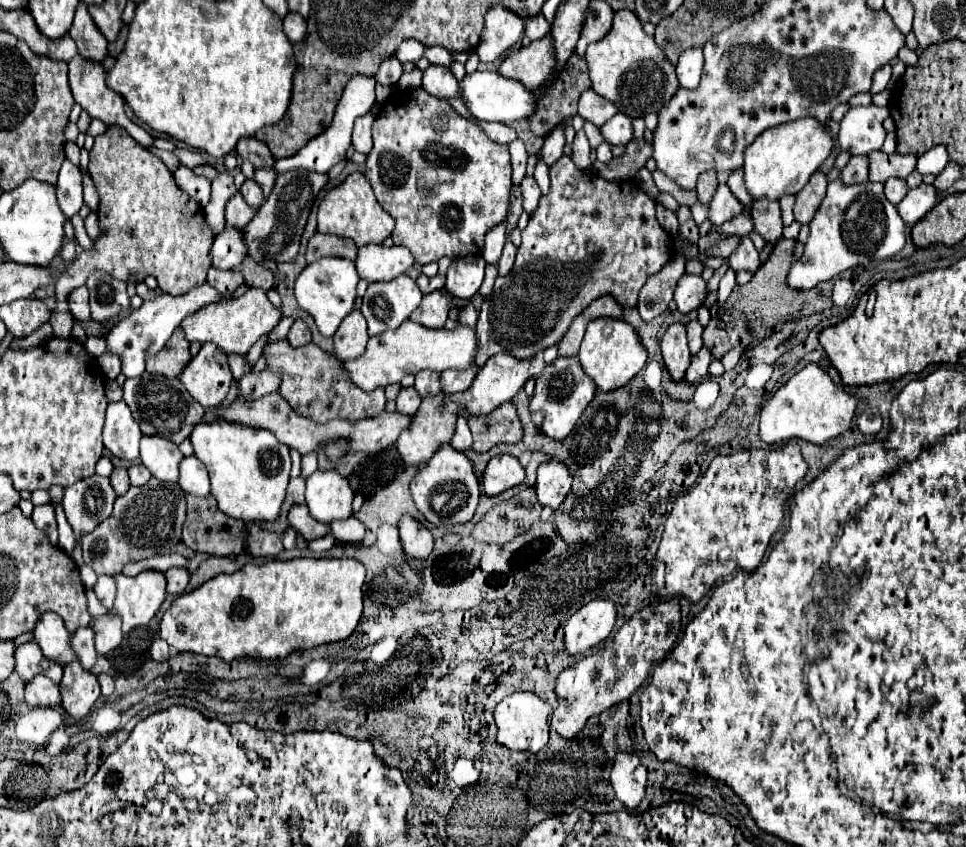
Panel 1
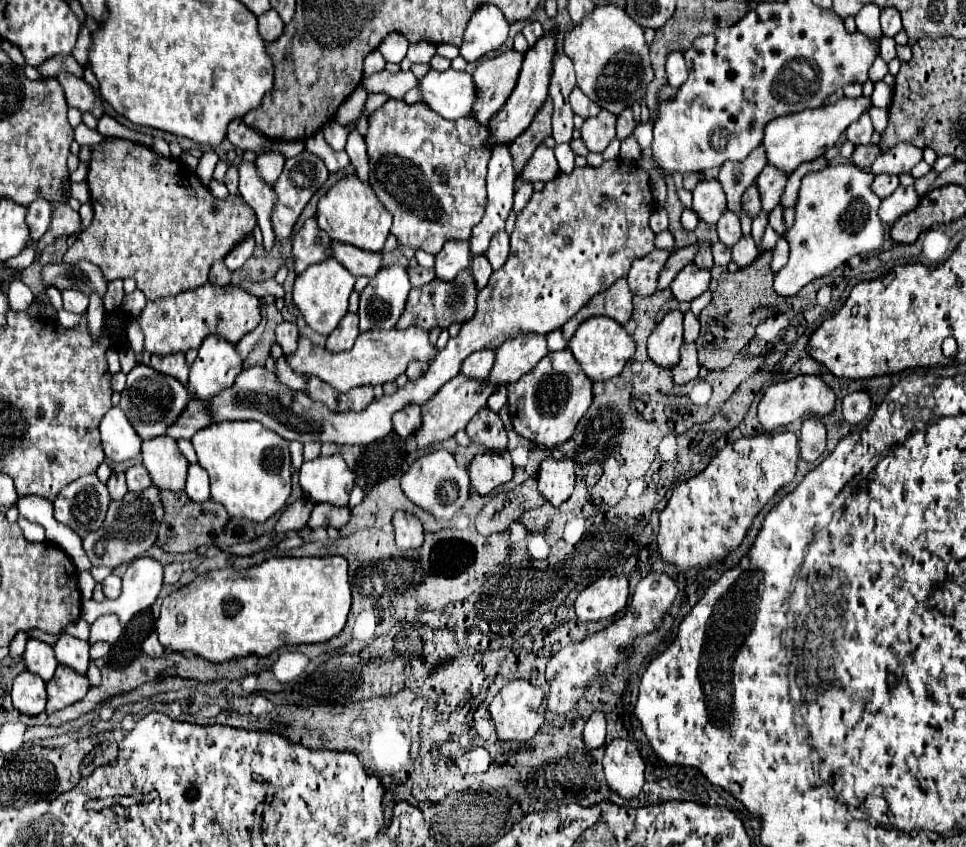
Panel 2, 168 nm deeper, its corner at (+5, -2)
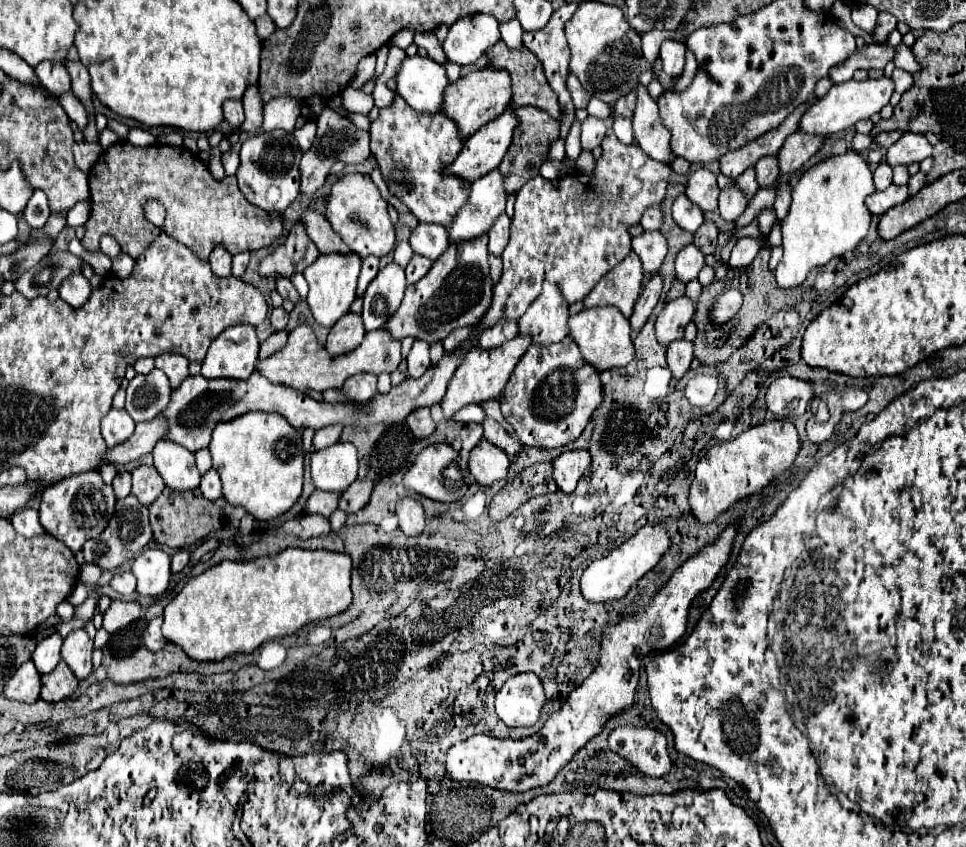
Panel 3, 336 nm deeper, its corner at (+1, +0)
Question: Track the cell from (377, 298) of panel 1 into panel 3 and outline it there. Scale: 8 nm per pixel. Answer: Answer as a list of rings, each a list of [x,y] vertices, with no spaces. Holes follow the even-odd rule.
[[[396,262],[386,264],[380,268],[374,282],[370,282],[368,290],[364,292],[364,310],[362,320],[366,330],[384,328],[386,320],[400,308],[404,290],[406,290],[406,274],[404,268]]]

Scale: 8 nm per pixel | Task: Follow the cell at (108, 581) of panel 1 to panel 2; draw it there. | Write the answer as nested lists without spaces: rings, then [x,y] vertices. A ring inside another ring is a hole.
[[[110,574],[110,576],[102,582],[102,586],[104,586],[106,598],[118,598],[120,592],[122,592],[122,580],[120,580],[116,574]]]

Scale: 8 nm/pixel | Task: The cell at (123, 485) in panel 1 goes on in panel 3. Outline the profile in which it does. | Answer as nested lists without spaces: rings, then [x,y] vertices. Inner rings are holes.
[[[126,470],[118,472],[118,476],[112,482],[112,488],[114,488],[116,498],[126,498],[130,494],[130,472]]]

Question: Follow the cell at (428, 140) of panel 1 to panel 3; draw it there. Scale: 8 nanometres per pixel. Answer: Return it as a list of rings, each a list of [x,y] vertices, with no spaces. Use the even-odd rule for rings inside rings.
[[[400,96],[380,110],[380,116],[370,126],[372,156],[388,184],[392,196],[402,200],[412,214],[424,224],[442,224],[448,228],[458,210],[470,198],[470,184],[462,178],[444,174],[446,164],[452,164],[464,146],[458,126],[446,114],[414,112]]]

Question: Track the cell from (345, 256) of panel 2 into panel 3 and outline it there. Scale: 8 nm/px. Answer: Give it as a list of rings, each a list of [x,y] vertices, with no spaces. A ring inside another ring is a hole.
[[[306,210],[300,220],[306,224],[306,230],[314,244],[318,246],[320,254],[352,254],[350,248],[346,248],[342,238],[330,228],[328,220],[322,214]]]

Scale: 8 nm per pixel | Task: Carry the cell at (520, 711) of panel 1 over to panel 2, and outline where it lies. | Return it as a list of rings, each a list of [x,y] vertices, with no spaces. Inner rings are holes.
[[[514,680],[506,684],[490,704],[498,738],[520,742],[532,740],[544,722],[544,718],[538,714],[542,696],[542,690],[526,680]]]

